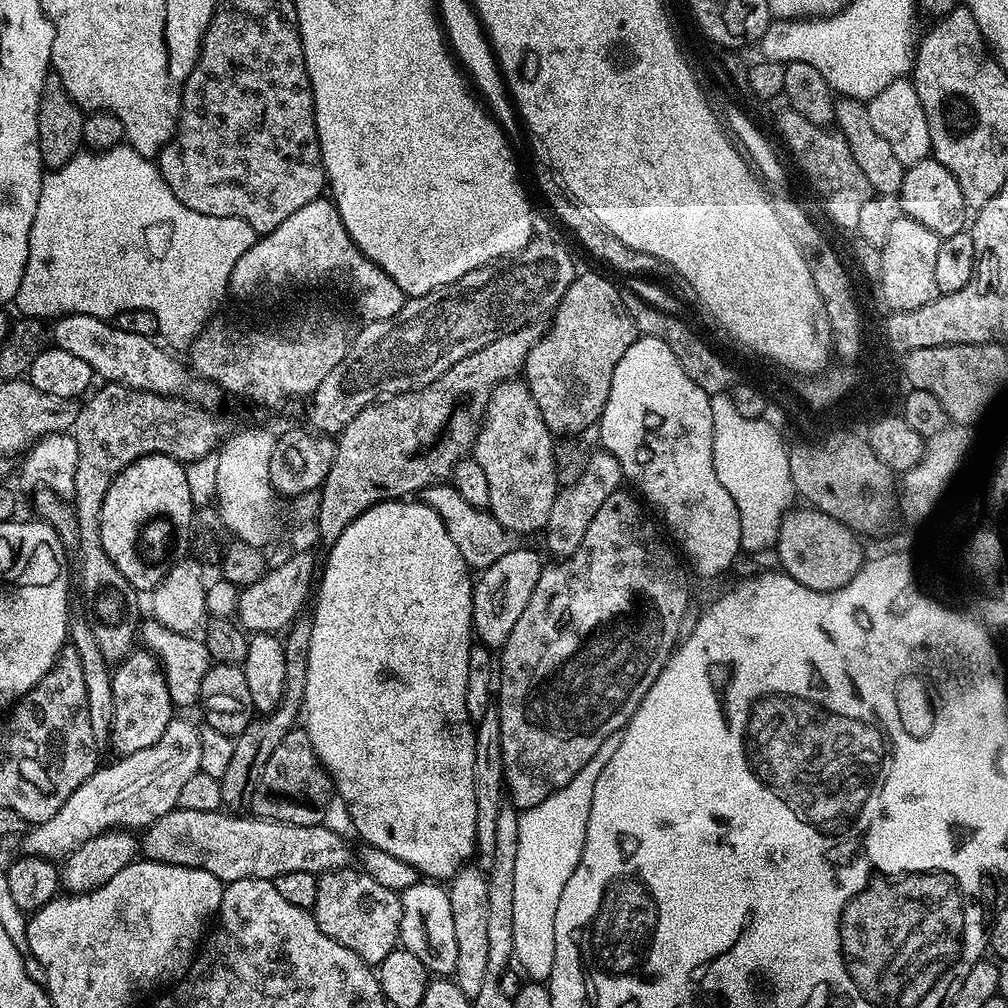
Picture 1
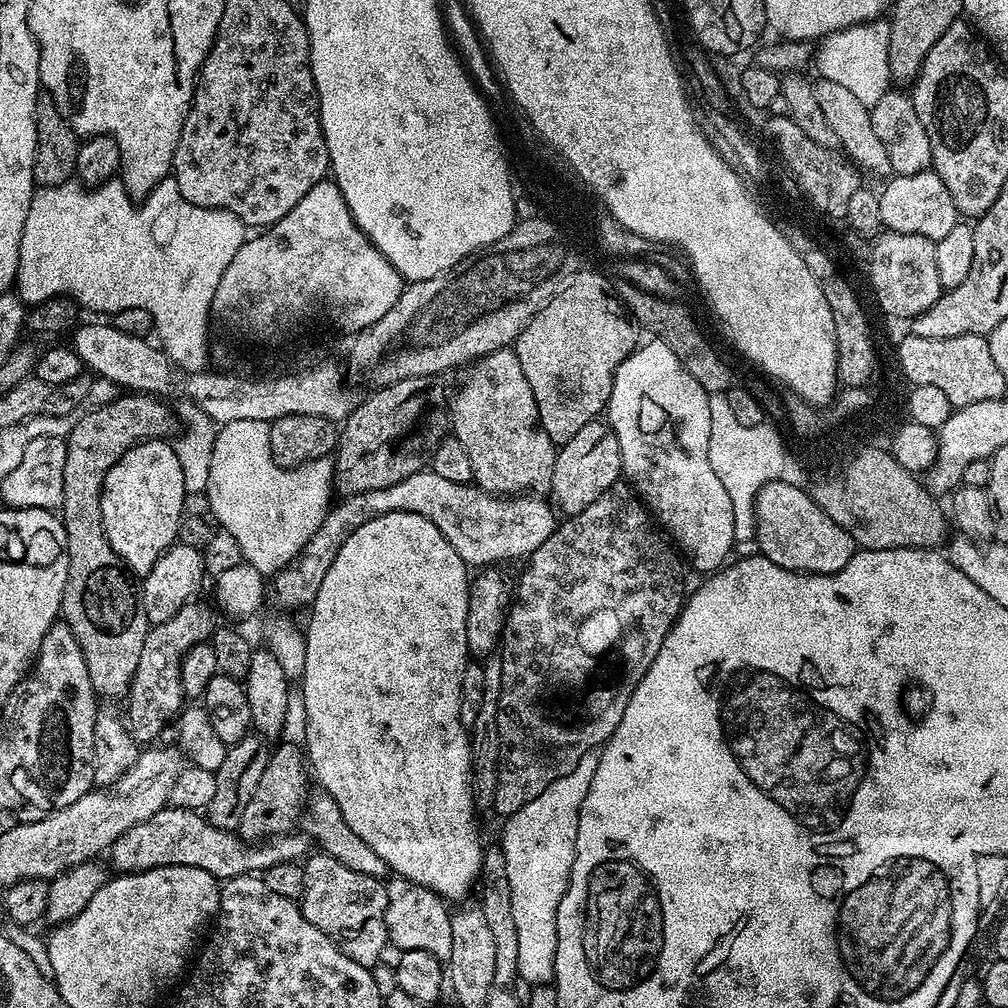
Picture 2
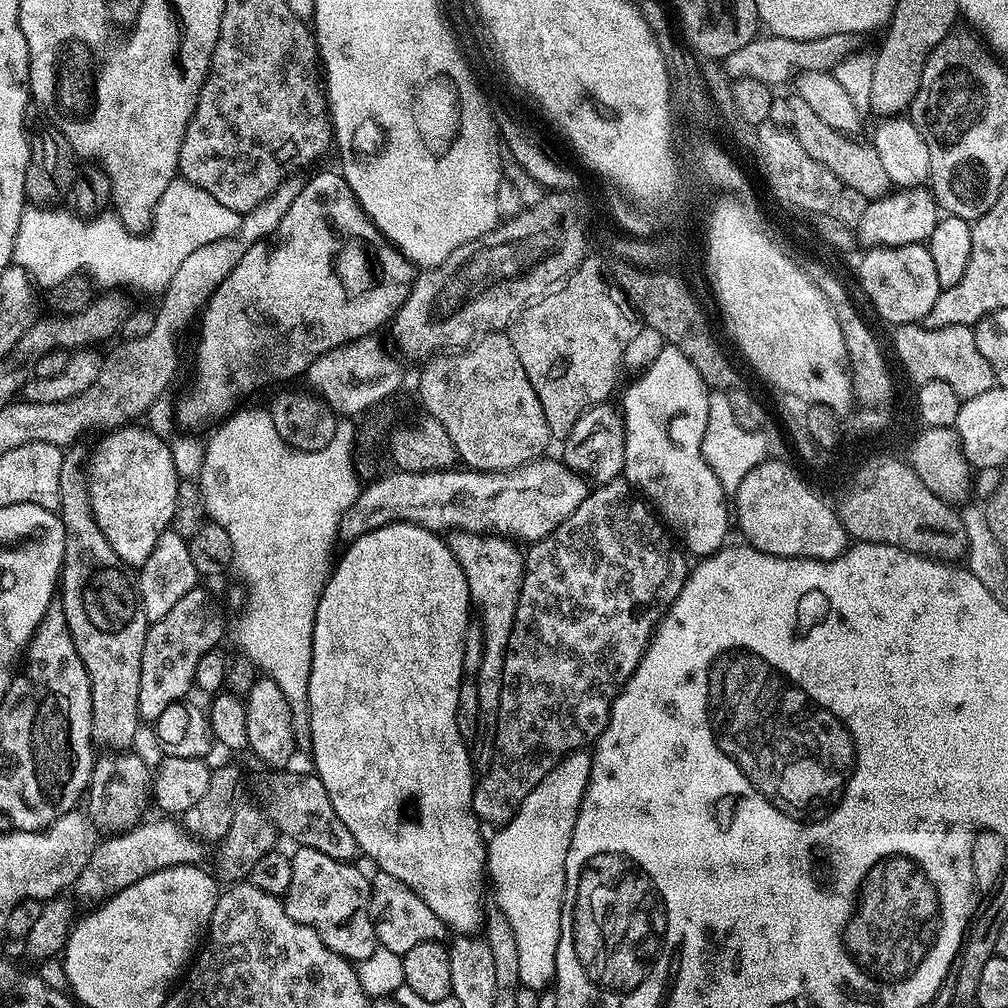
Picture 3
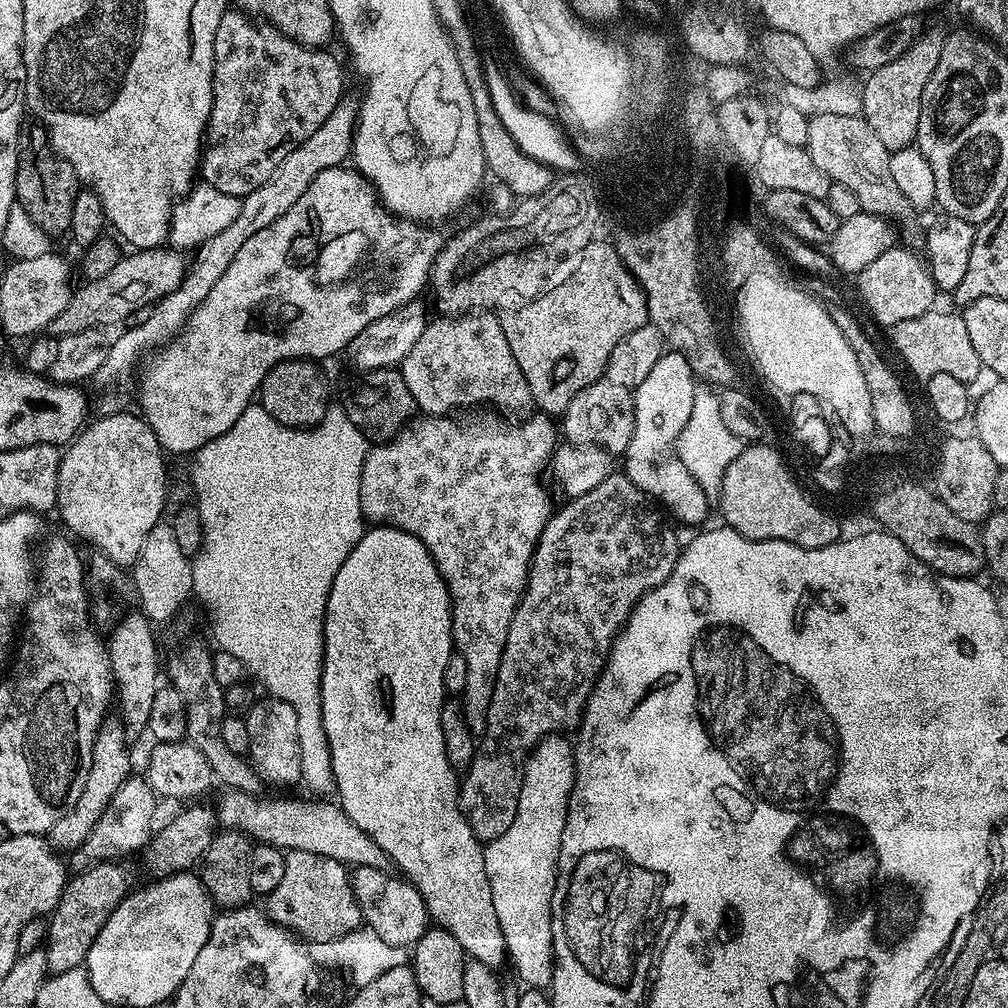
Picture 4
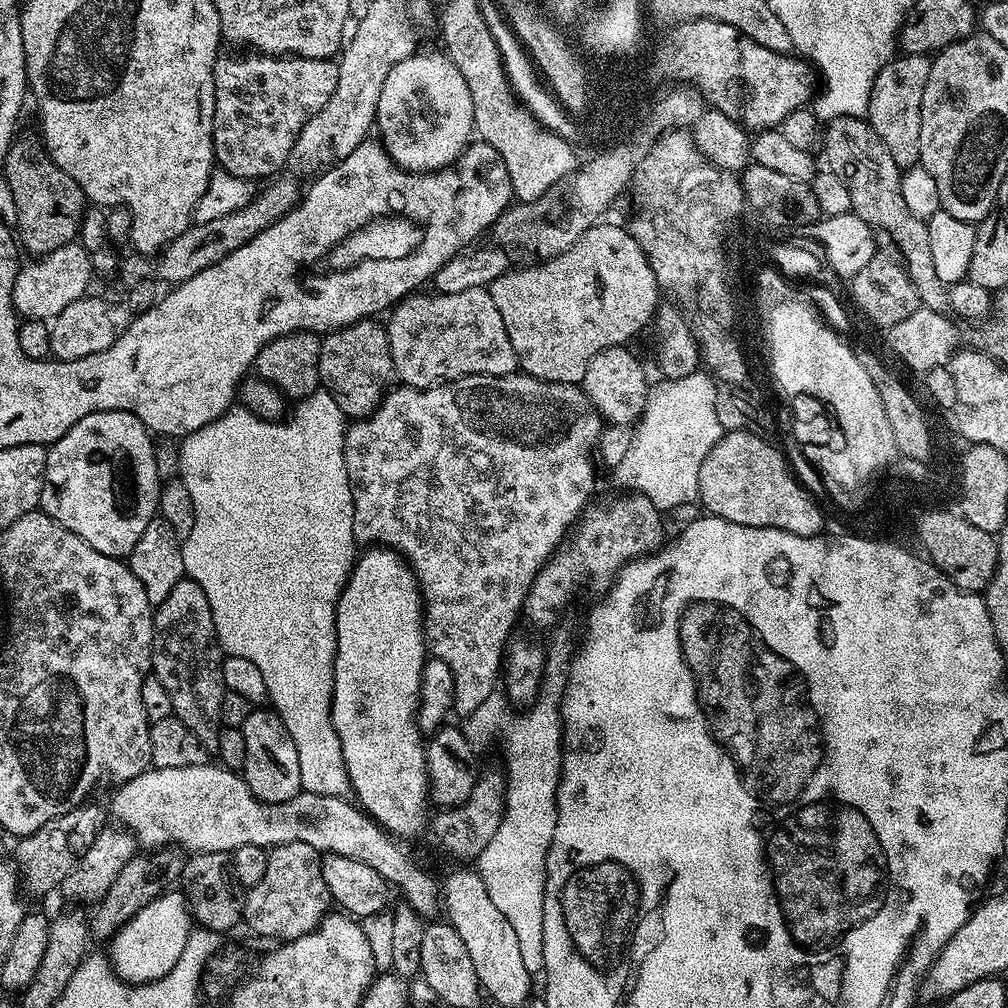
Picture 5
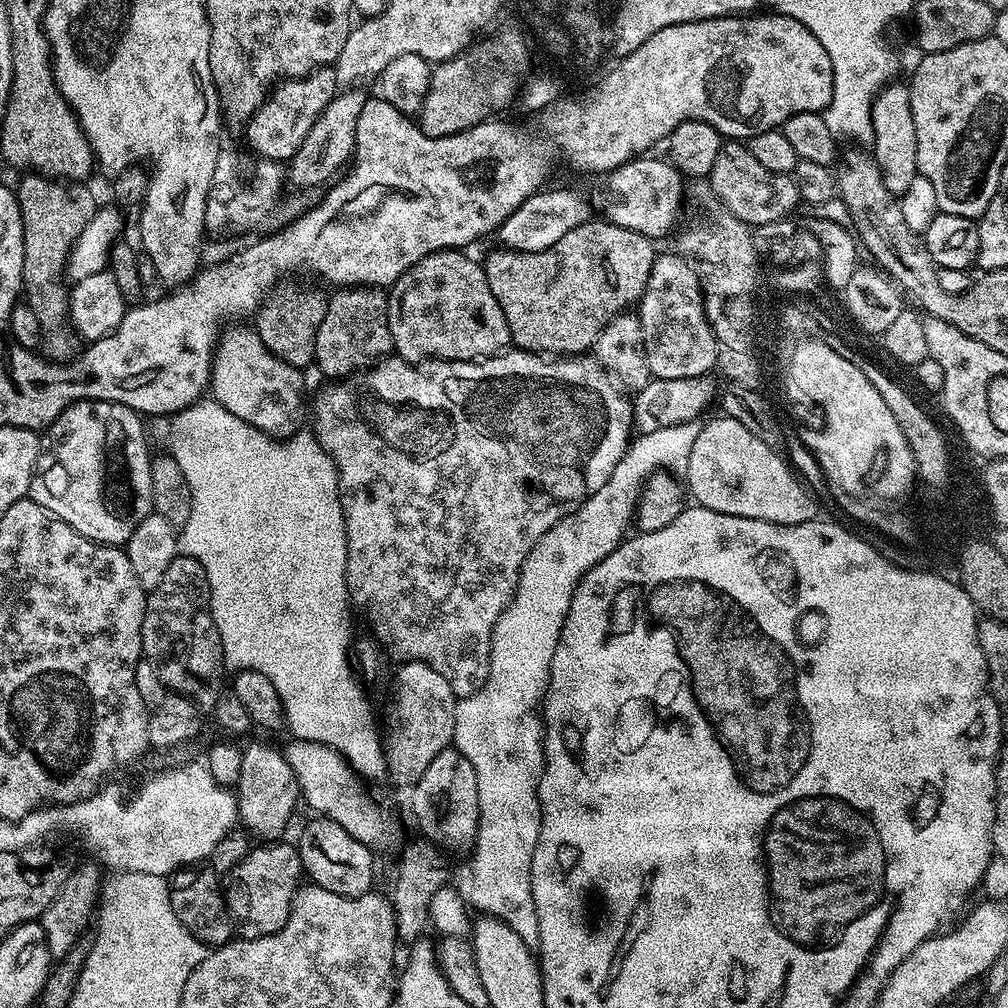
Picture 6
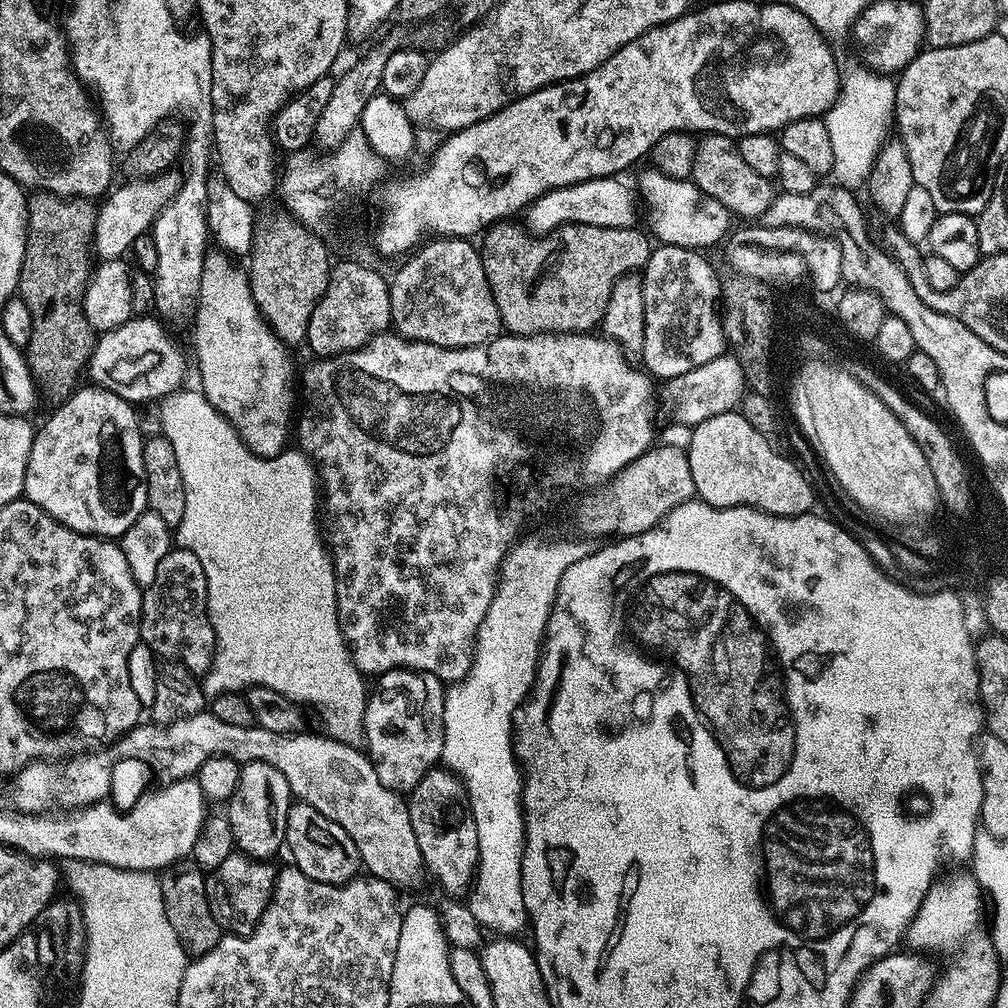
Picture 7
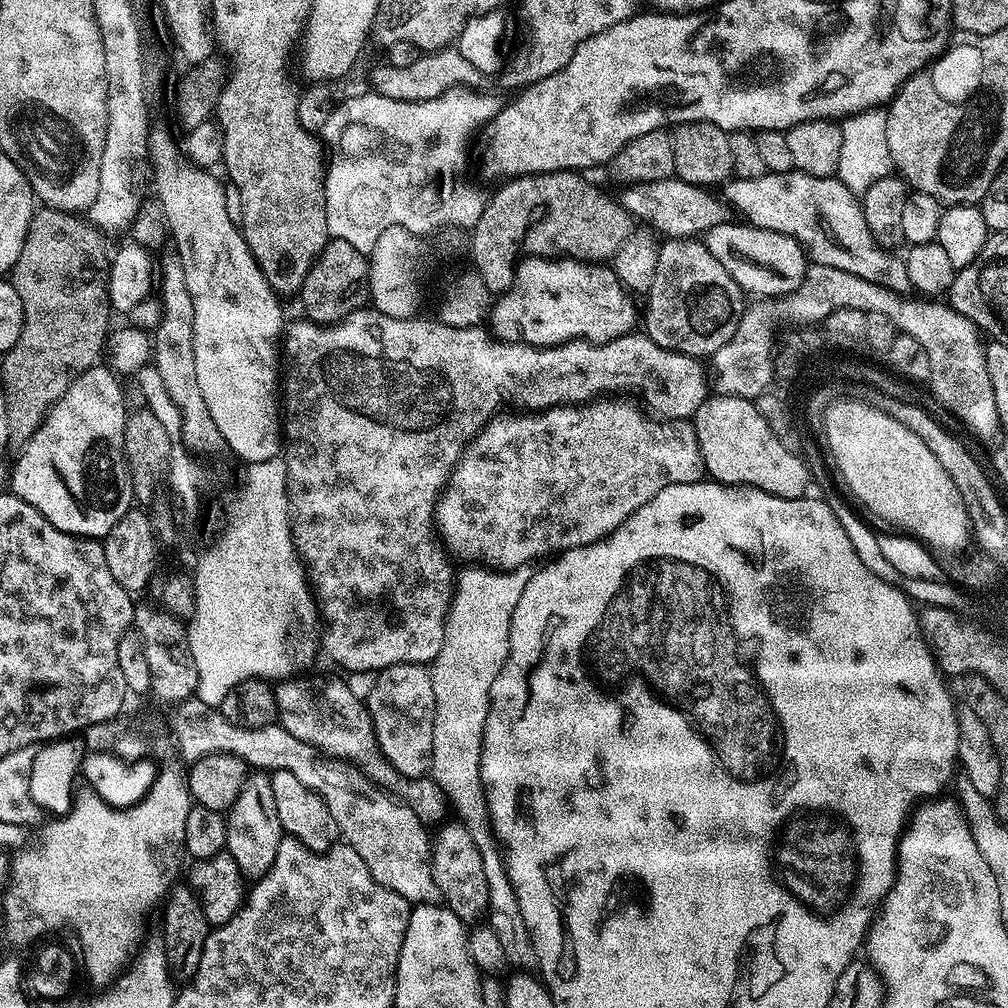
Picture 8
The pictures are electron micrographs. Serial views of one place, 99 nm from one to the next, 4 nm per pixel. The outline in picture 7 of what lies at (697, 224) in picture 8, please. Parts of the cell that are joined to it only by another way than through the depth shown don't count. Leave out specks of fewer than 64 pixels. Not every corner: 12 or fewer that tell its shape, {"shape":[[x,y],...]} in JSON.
{"shape":[[603,176],[543,192],[527,231],[635,228],[638,192]]}

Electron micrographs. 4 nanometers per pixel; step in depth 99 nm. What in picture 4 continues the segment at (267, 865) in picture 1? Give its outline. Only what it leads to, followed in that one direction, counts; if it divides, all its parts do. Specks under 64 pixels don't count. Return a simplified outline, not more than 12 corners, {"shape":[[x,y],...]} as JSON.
{"shape":[[120,862],[65,883],[50,914],[48,971],[87,961],[106,918],[128,895]]}

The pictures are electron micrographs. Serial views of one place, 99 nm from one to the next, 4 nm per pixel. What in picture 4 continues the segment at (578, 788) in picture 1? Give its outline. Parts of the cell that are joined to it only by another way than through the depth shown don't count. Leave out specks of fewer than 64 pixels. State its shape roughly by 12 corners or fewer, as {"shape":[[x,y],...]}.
{"shape":[[576,749],[528,757],[518,814],[484,844],[506,960],[525,989],[556,969],[552,899]]}

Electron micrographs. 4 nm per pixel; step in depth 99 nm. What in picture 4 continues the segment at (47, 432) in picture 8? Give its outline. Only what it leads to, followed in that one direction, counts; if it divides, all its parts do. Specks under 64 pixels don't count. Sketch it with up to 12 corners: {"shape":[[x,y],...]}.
{"shape":[[121,410],[63,449],[55,511],[121,566],[161,523],[168,476]]}

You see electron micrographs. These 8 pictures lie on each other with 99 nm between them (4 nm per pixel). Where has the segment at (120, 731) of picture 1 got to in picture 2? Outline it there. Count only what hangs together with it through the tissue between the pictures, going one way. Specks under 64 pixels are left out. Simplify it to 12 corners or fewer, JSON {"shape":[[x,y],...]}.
{"shape":[[193,598],[149,627],[126,697],[138,742],[177,719],[180,663],[211,641],[217,609]]}

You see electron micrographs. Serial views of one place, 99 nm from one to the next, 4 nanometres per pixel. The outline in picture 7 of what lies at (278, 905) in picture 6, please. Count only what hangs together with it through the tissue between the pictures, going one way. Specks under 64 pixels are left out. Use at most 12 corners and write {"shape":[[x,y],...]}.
{"shape":[[234,850],[206,876],[225,933],[256,929],[276,888],[275,867]]}

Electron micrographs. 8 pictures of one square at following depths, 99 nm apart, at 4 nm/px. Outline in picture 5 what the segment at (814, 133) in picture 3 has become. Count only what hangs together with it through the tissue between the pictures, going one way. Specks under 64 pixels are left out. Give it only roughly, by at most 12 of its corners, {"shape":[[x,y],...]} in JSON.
{"shape":[[867,119],[827,121],[827,171],[904,265],[921,305],[948,289],[902,199],[902,170]]}

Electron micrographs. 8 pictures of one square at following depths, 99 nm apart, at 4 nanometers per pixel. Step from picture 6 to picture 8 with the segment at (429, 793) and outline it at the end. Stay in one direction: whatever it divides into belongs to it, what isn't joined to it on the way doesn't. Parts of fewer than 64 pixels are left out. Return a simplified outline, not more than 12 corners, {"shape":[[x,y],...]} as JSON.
{"shape":[[452,818],[431,837],[443,907],[472,926],[488,911],[482,854]]}

